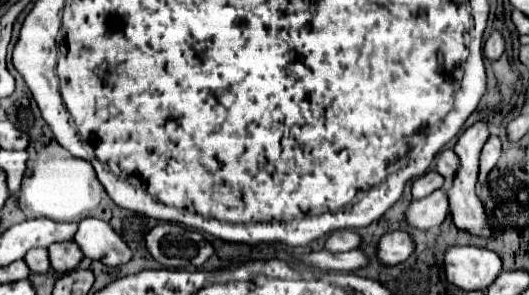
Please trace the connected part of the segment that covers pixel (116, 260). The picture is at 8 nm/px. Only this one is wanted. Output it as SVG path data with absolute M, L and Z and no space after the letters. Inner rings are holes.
M92 217L80 221L74 241L88 259L100 261L108 267L124 265L134 255L130 247L122 241L122 237L108 223Z

